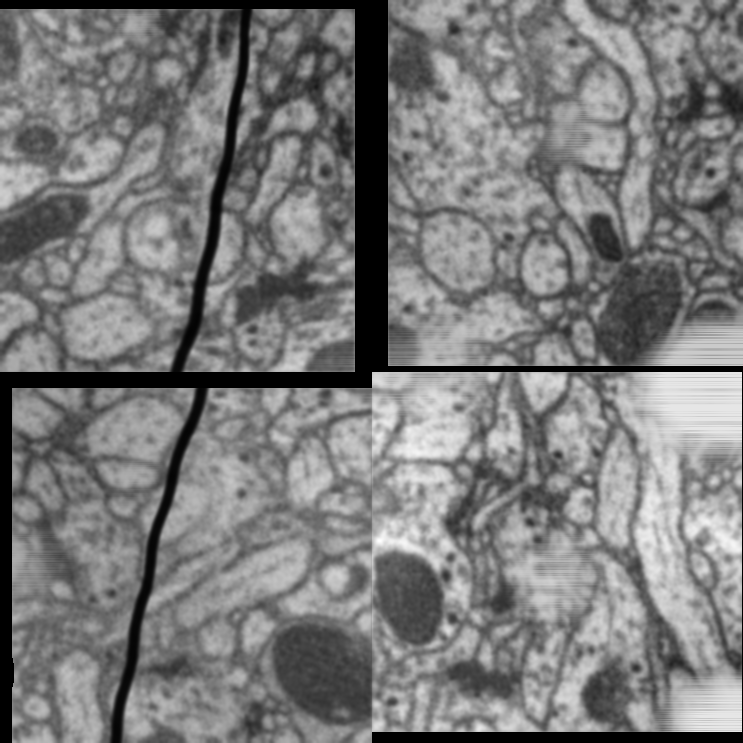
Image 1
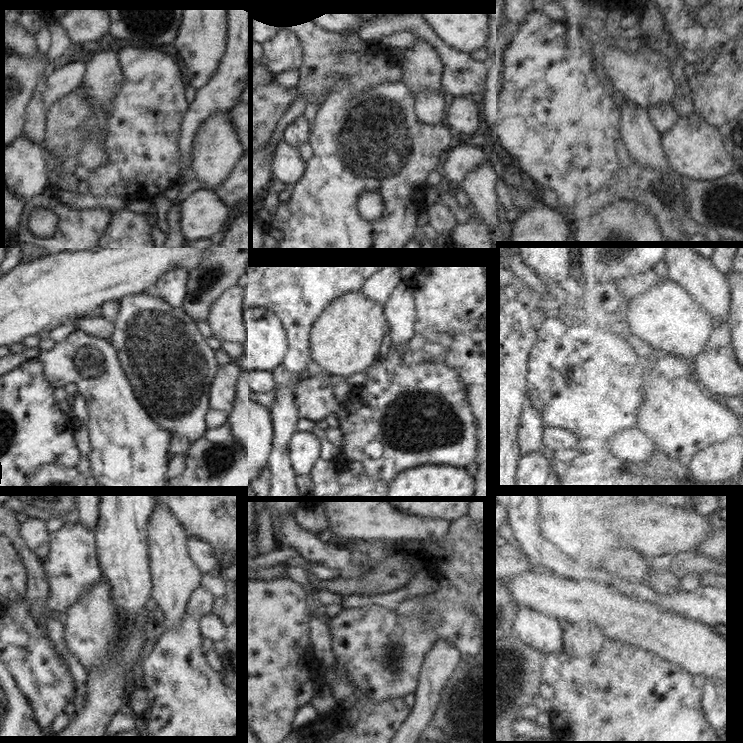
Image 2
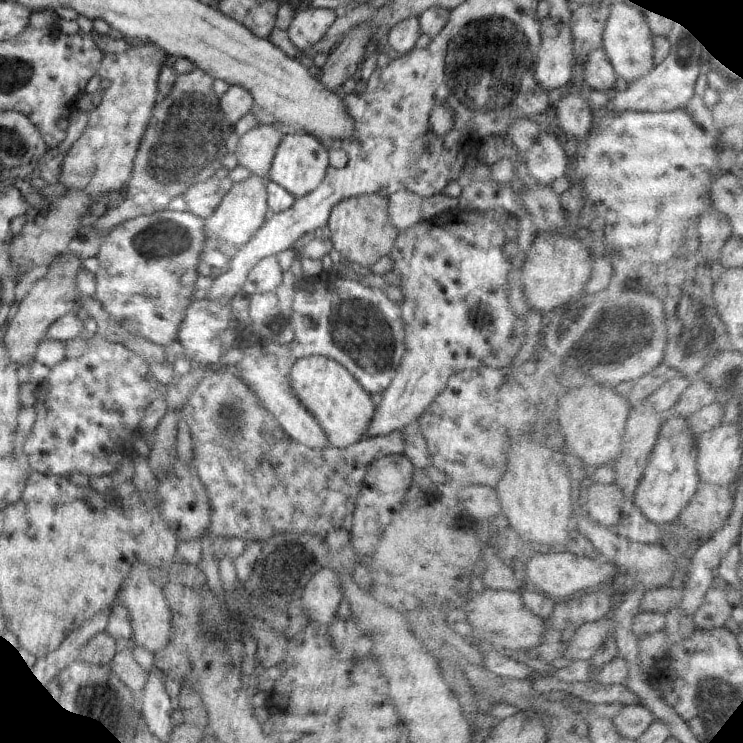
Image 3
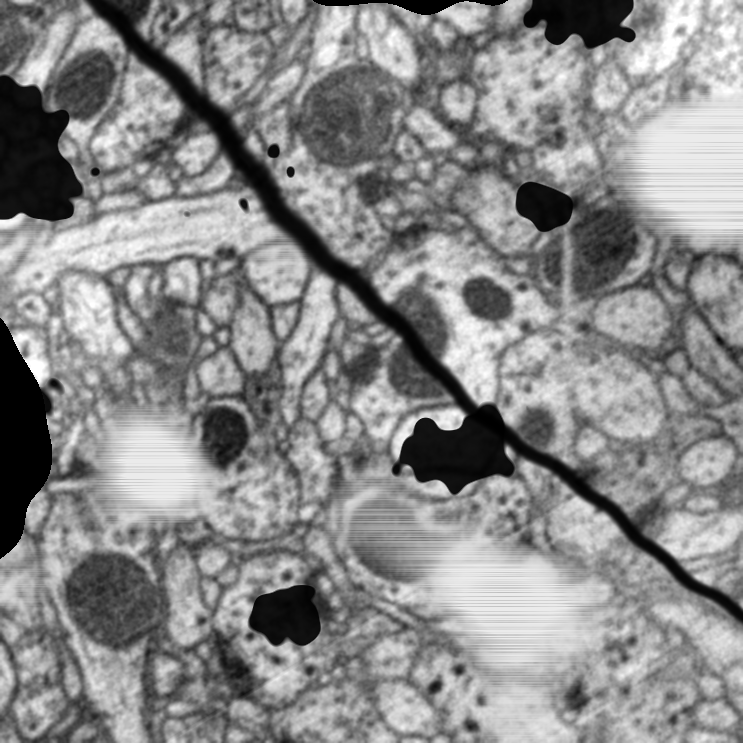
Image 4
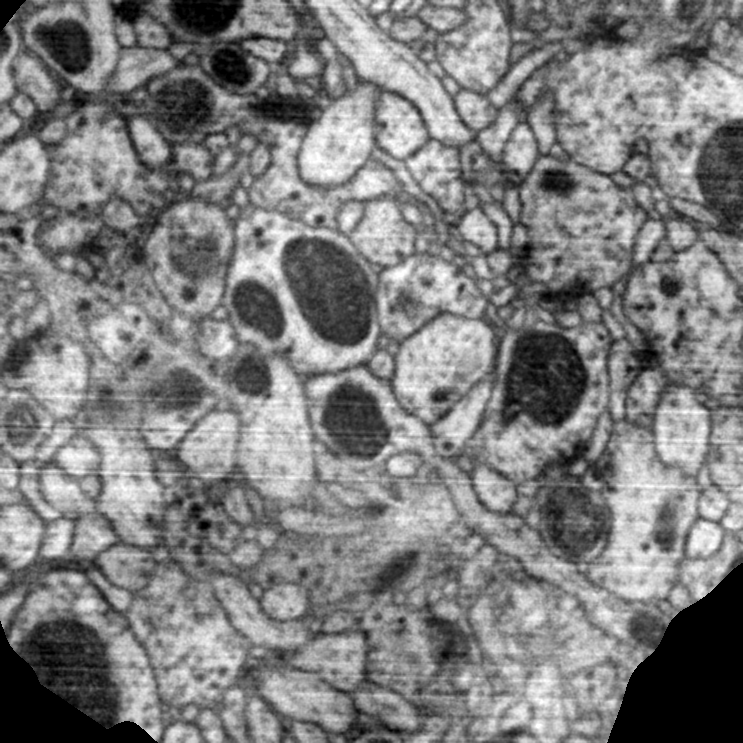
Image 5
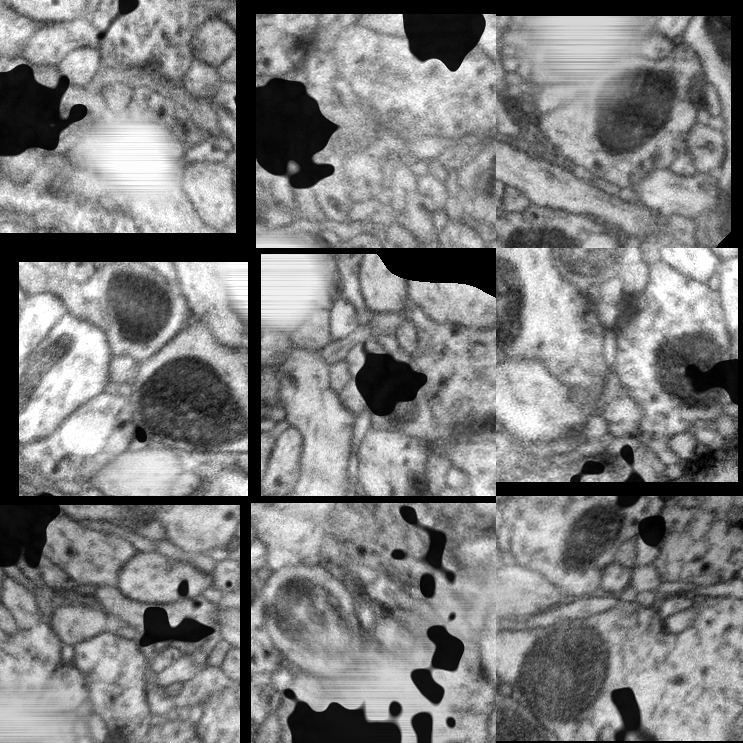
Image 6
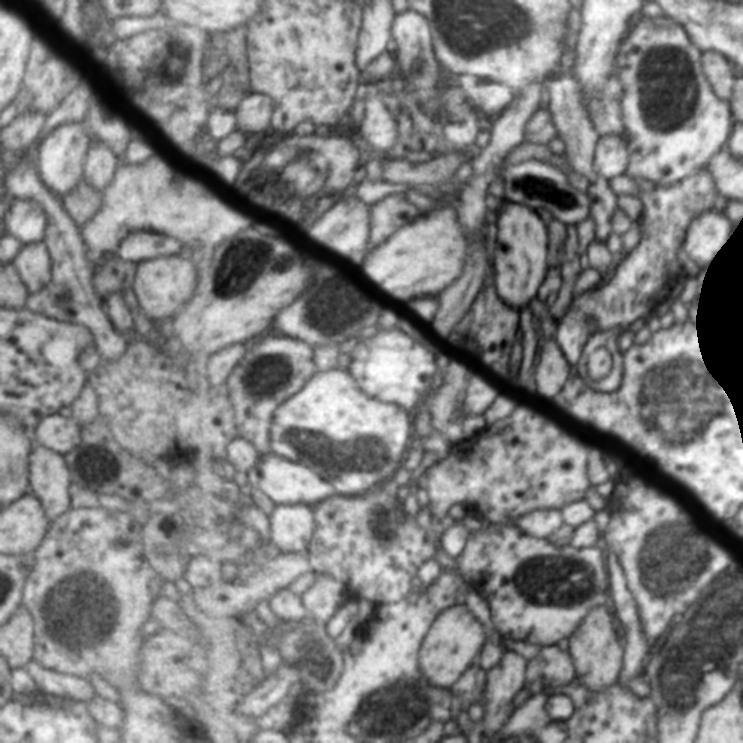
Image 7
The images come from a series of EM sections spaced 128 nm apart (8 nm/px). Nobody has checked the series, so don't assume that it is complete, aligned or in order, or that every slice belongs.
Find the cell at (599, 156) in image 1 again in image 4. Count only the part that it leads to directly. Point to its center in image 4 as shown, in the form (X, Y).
(194, 153)

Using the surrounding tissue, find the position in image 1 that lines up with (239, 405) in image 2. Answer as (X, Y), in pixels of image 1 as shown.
(570, 358)

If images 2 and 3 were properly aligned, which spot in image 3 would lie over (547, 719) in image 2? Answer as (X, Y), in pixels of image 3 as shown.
(263, 686)

